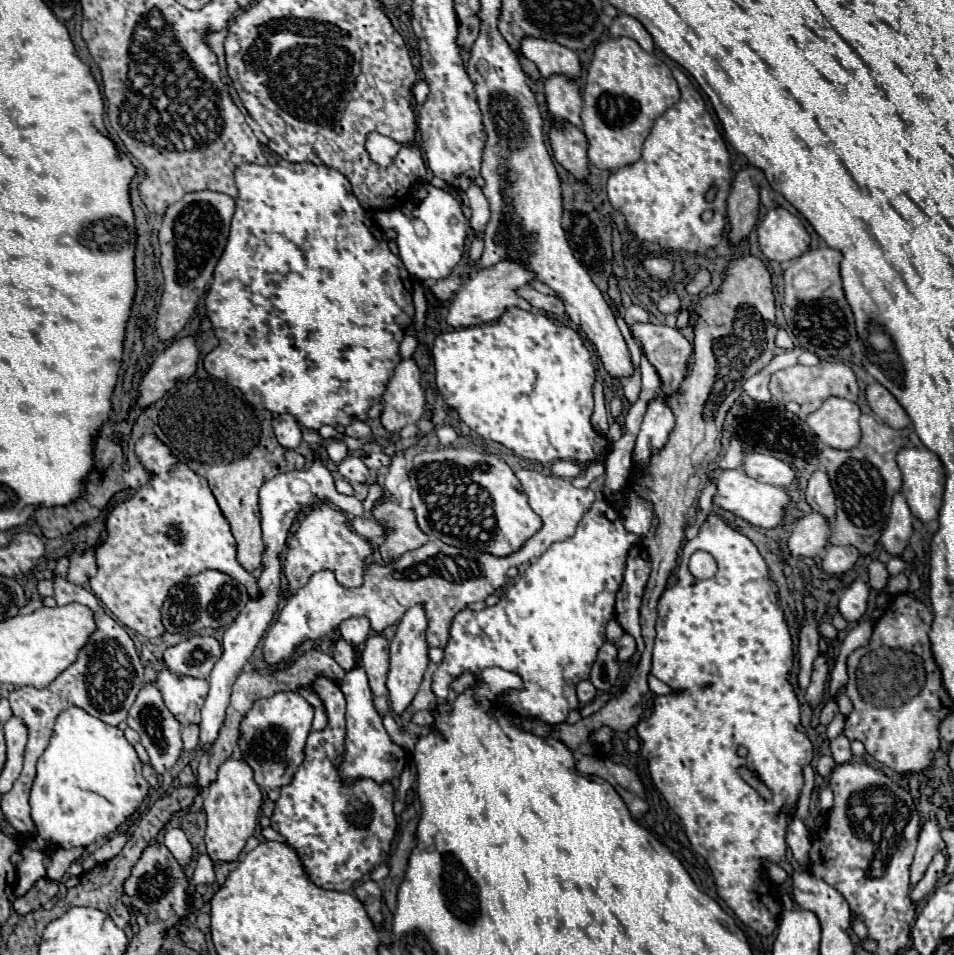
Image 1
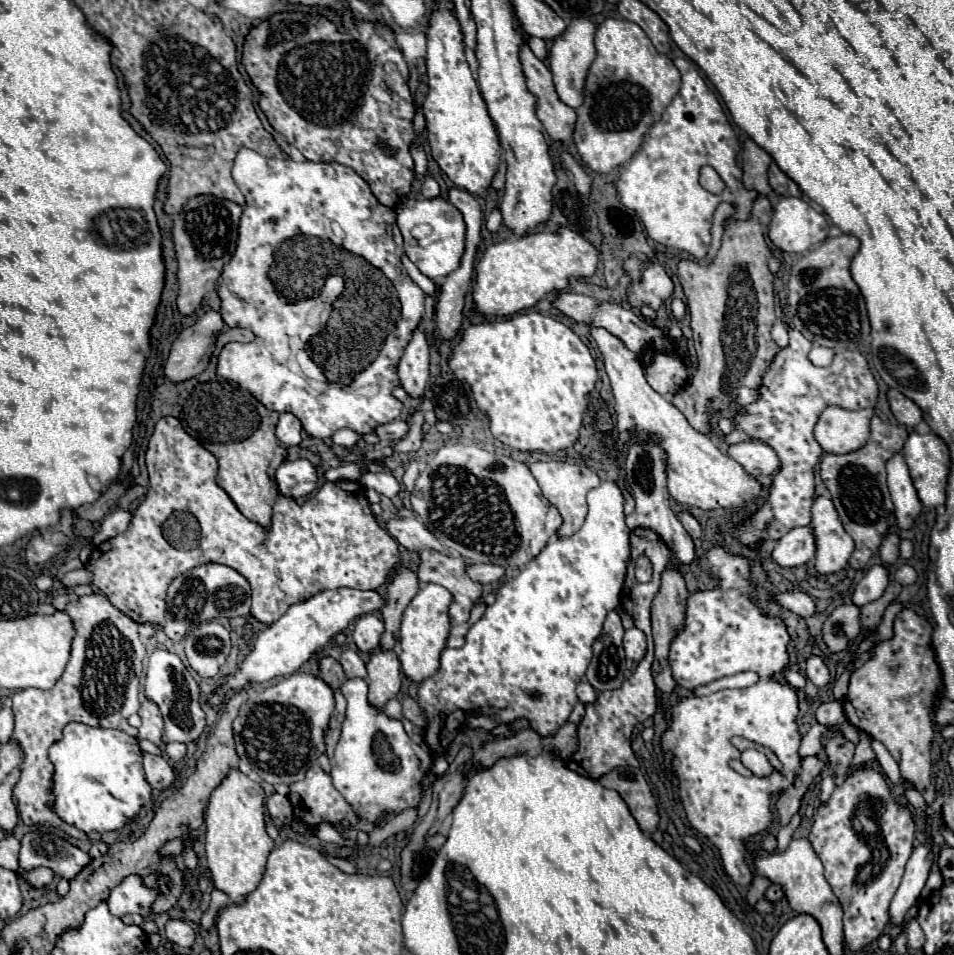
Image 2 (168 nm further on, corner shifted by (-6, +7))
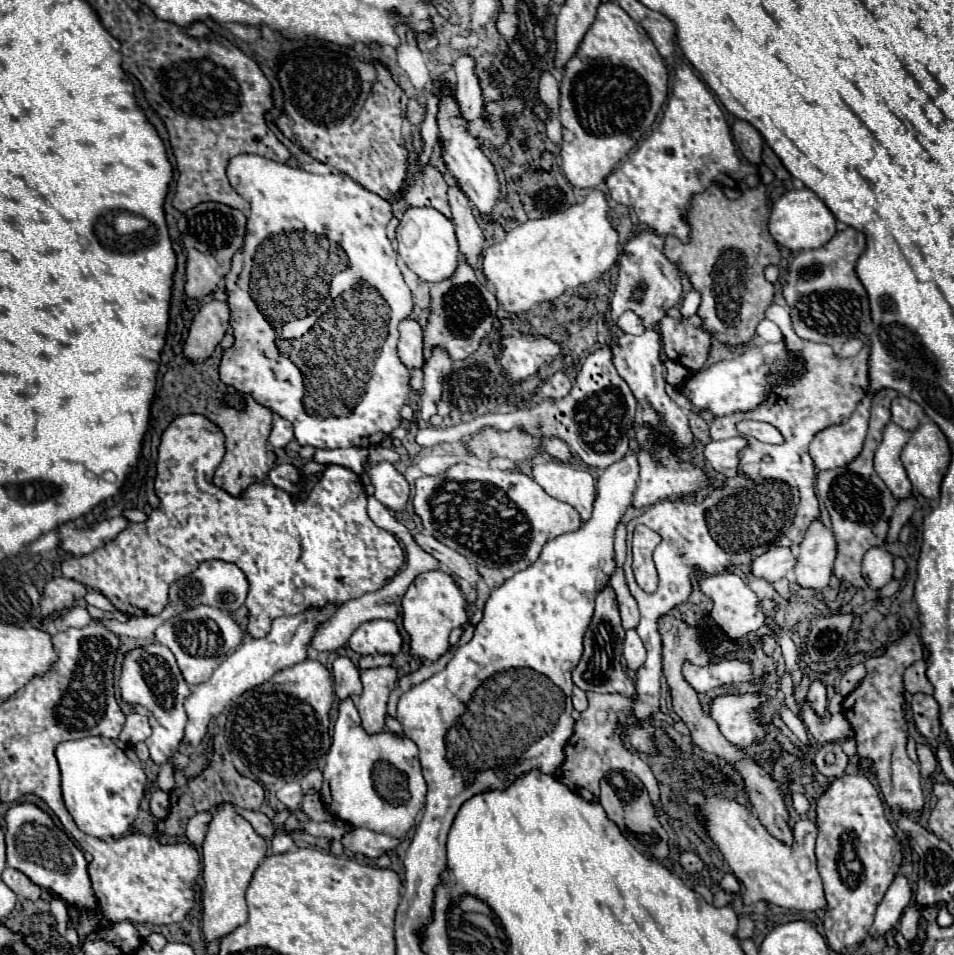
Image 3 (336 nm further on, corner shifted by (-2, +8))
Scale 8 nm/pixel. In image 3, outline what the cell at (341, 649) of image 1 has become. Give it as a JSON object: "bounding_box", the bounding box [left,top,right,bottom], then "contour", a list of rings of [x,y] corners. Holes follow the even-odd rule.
{"bounding_box":[332,656,362,698],"contour":[[[338,656],[334,660],[332,674],[334,674],[334,692],[338,698],[348,698],[348,696],[356,698],[362,692],[360,670],[348,656]]]}

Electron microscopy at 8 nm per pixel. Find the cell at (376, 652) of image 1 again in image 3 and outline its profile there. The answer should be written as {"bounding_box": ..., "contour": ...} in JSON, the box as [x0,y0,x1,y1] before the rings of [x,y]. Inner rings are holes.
{"bounding_box":[358,666,398,732],"contour":[[[380,666],[362,670],[364,690],[358,698],[358,712],[366,732],[382,732],[386,702],[398,680],[394,666]]]}

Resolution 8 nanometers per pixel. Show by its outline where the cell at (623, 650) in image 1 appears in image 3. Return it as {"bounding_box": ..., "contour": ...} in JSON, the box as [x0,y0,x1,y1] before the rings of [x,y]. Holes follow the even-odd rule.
{"bounding_box":[624,630,646,670],"contour":[[[626,630],[626,640],[624,640],[624,658],[630,670],[638,670],[644,660],[646,660],[646,648],[642,644],[642,640],[638,638],[636,630]]]}

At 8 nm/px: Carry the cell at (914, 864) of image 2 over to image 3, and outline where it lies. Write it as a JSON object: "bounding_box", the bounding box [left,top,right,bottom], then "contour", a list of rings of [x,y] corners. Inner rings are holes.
{"bounding_box":[870,874,912,938],"contour":[[[898,874],[892,882],[892,886],[888,888],[886,896],[882,898],[882,902],[878,904],[876,908],[876,916],[874,916],[874,924],[870,928],[870,936],[872,938],[878,938],[878,936],[884,936],[888,930],[892,930],[904,908],[908,906],[912,898],[912,886],[910,886],[910,880],[904,876],[904,874]]]}

